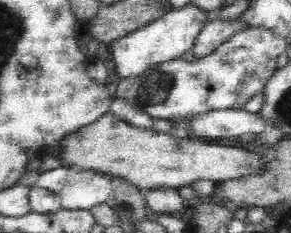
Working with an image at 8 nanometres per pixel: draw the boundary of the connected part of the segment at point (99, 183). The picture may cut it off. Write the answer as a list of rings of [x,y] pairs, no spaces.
[[[70,170],[58,194],[64,210],[92,210],[112,195],[110,174],[94,170]]]

